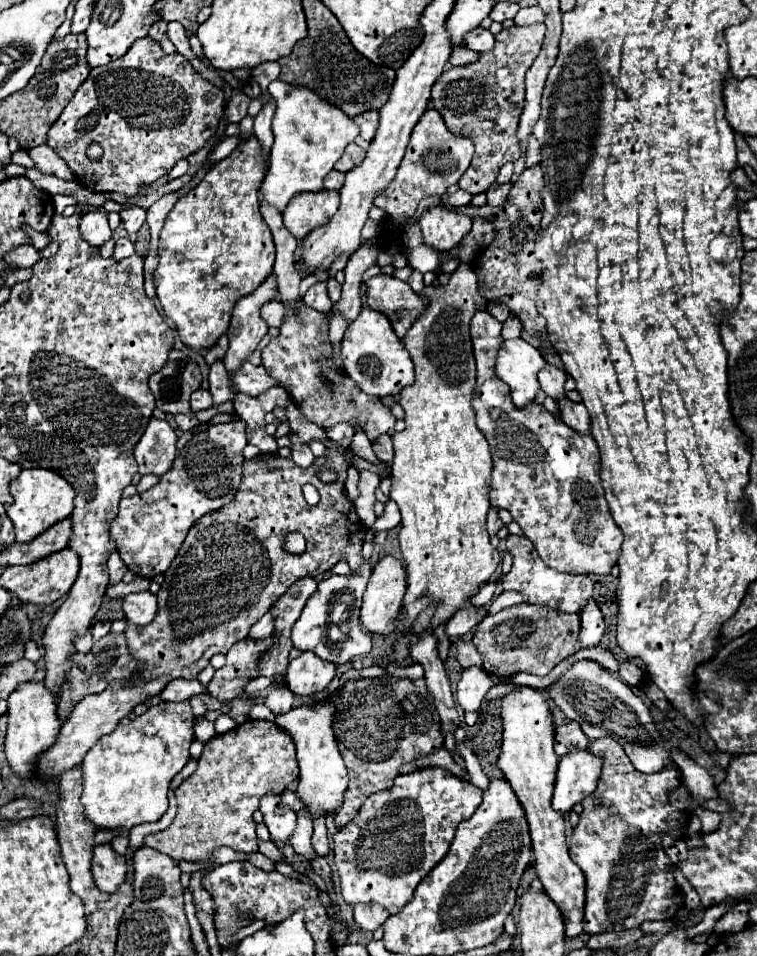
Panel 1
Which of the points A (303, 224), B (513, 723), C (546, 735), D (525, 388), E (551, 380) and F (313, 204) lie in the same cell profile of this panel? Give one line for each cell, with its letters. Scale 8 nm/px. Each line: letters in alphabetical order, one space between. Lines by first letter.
A F
B C
D
E

